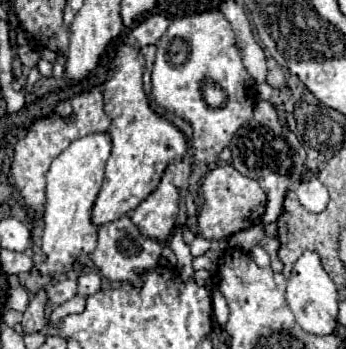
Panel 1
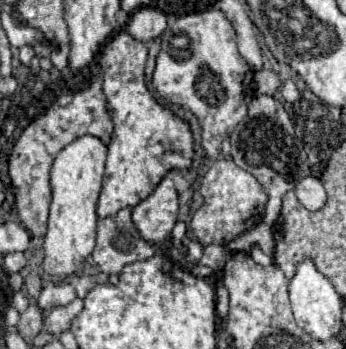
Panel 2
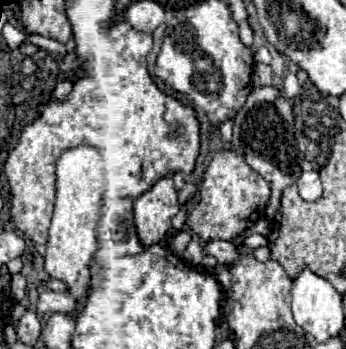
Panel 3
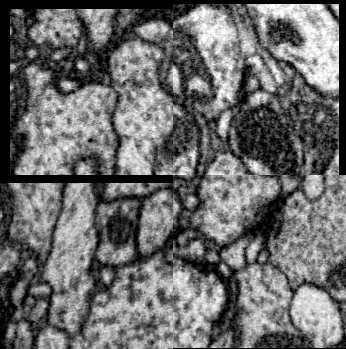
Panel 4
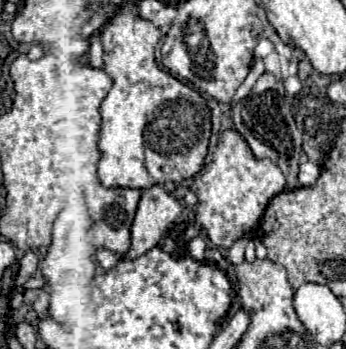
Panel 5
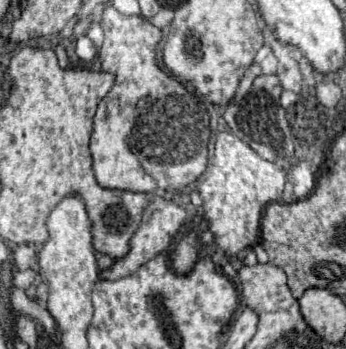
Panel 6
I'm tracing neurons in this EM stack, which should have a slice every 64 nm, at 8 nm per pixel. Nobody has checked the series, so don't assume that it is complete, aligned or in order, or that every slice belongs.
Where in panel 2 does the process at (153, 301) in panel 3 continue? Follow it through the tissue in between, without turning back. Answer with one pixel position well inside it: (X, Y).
(159, 322)

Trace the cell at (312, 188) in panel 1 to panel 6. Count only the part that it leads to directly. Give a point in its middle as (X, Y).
(304, 182)

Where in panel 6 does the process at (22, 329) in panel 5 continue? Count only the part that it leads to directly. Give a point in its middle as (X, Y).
(26, 327)

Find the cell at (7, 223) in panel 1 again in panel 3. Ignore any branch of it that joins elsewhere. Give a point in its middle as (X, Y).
(2, 249)

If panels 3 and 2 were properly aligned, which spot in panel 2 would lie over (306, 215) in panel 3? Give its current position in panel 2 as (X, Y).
(306, 220)

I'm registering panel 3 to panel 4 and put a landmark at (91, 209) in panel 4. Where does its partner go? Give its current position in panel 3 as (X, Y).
(89, 209)

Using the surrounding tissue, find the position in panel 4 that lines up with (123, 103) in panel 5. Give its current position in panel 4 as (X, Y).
(133, 117)

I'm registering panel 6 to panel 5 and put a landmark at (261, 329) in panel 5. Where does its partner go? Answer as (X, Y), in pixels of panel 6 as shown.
(264, 332)

